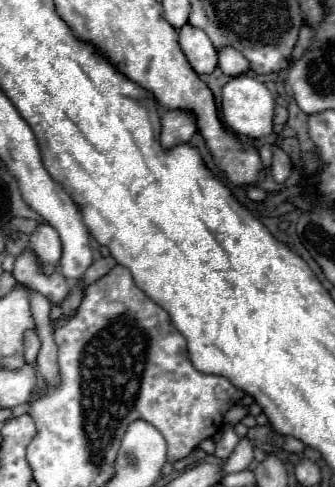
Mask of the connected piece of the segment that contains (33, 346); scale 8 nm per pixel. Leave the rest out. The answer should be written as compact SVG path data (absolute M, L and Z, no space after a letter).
M29 330L29 332L25 334L25 360L27 360L27 362L35 362L39 348L41 348L39 336Z

